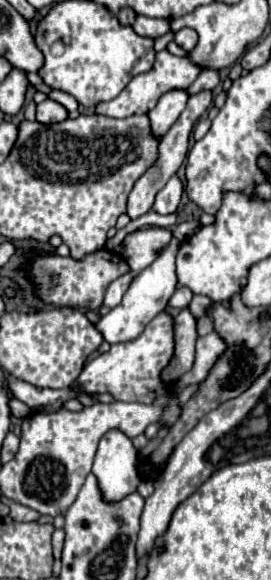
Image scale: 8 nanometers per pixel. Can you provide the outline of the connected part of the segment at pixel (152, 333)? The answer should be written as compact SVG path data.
M160 312L142 332L140 338L130 342L120 342L110 346L108 352L96 356L88 362L88 366L78 376L78 388L82 394L102 394L102 392L114 392L116 400L122 402L142 402L152 404L160 396L168 396L170 402L162 412L162 418L156 422L156 428L146 430L146 438L152 440L162 426L172 426L180 418L180 406L178 406L178 394L170 390L166 382L162 382L160 374L168 366L174 354L174 316L168 312Z

